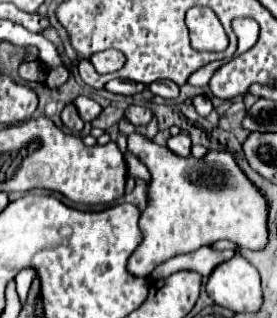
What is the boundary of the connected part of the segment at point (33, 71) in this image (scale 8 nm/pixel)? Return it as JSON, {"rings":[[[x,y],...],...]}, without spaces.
{"rings":[[[22,61],[18,65],[18,75],[25,81],[40,81],[41,75],[46,75],[46,67],[41,62]]]}

